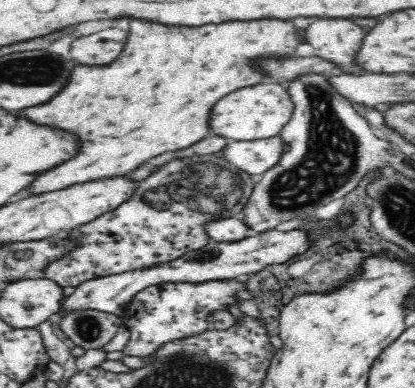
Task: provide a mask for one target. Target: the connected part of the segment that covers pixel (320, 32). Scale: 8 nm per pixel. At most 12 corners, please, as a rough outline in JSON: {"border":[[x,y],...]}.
{"border":[[347,19],[307,27],[315,57],[343,75],[367,75],[357,63],[365,33]]}

